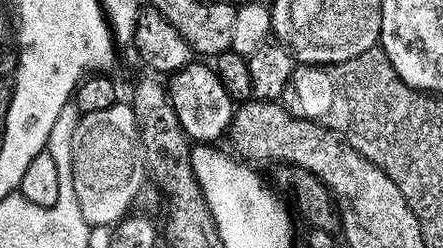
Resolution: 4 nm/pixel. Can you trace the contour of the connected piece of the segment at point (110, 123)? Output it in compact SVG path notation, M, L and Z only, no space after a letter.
M117 102L106 110L81 115L73 138L73 174L70 183L77 194L82 216L91 226L115 226L129 215L132 203L148 176L144 143L131 103Z

